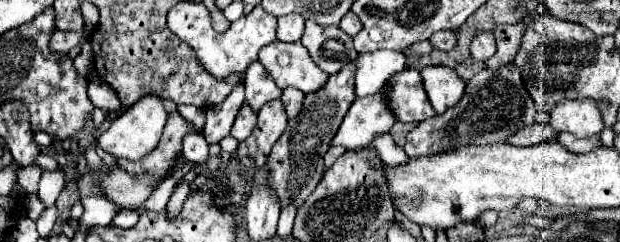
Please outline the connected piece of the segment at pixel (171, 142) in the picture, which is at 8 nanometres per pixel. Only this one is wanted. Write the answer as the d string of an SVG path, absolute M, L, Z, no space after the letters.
M173 112L167 118L167 126L163 130L159 146L147 158L133 164L129 160L117 160L117 163L132 175L147 172L157 182L163 182L165 178L171 178L179 168L185 166L185 156L181 152L181 140L189 132L199 132L199 130L191 122L181 118L177 112Z

